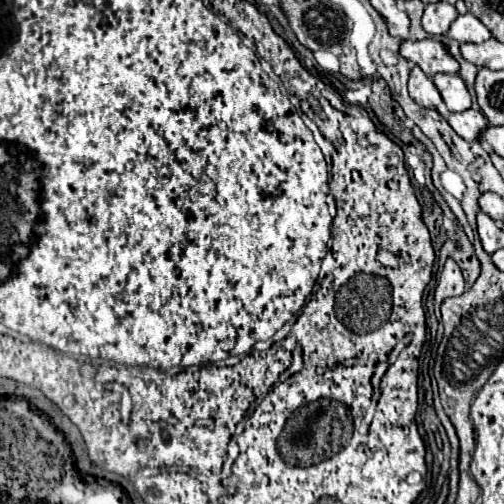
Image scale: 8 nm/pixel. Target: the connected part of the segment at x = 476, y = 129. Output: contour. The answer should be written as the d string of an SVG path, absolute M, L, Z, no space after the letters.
M467 109L467 111L461 111L461 113L449 113L449 117L445 117L445 121L465 141L479 139L481 129L487 127L487 119L481 115L481 111L475 111L475 109Z

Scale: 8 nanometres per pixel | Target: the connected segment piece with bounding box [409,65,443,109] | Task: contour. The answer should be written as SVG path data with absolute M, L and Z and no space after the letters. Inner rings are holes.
M415 65L411 67L411 75L409 75L409 95L423 107L433 107L437 109L441 105L441 97L439 91L435 89L433 81Z

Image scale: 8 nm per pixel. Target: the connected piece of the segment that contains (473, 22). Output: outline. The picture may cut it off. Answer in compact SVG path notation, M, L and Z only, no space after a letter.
M473 13L459 15L451 23L451 29L449 29L447 35L451 39L457 39L459 43L483 43L483 41L487 41L491 37L489 29Z

